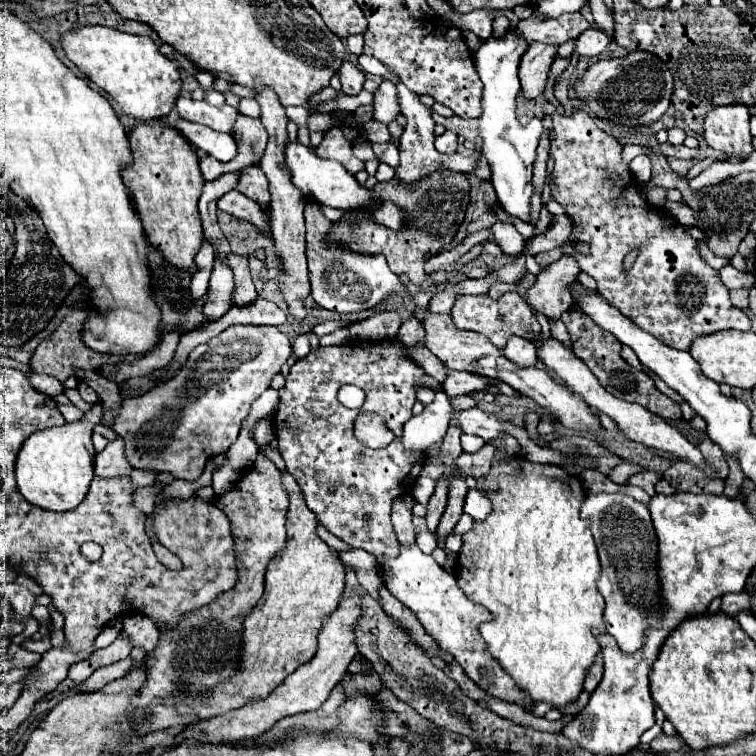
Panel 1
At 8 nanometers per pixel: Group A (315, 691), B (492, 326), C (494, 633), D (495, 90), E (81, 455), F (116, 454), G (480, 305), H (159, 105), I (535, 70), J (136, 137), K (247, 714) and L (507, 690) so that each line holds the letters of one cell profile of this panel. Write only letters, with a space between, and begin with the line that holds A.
A K
B G
C
D
E
F
H
I
J
L

